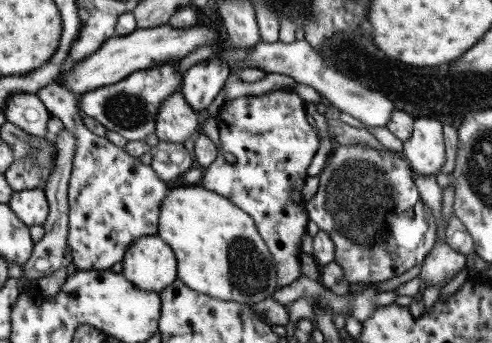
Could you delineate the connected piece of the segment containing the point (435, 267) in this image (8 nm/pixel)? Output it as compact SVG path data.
M436 240L430 253L422 260L421 284L419 291L427 287L437 286L451 273L465 268L466 258L464 254L455 252L445 242Z

